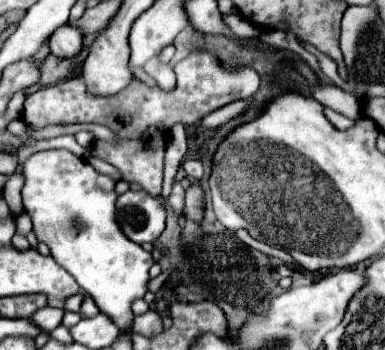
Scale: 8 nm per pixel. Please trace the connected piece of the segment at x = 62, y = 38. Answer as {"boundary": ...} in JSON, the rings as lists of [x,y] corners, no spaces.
{"boundary":[[[63,25],[55,29],[53,35],[49,37],[51,53],[55,53],[57,57],[77,55],[81,51],[81,45],[83,45],[83,35],[79,29],[73,29],[71,25]]]}

